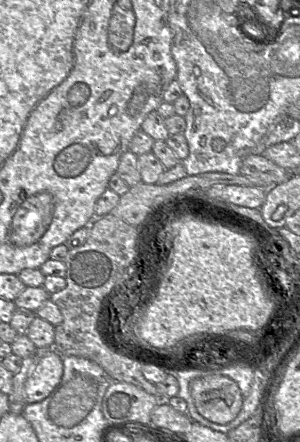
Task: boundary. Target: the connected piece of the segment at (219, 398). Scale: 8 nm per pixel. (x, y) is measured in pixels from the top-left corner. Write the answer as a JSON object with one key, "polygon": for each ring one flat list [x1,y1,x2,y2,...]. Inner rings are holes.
{"polygon":[[222,375,193,379,190,393,199,414,216,424,225,425,234,420,243,404,237,383]]}

